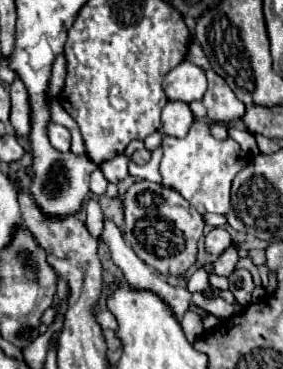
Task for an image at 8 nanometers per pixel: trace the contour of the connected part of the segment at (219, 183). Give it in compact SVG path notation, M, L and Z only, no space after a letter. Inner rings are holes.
M195 121L189 133L183 139L163 137L163 159L159 173L163 183L179 191L201 215L203 213L221 213L225 215L231 207L231 181L235 175L247 167L249 155L245 155L231 137L219 141L209 133L209 125Z

